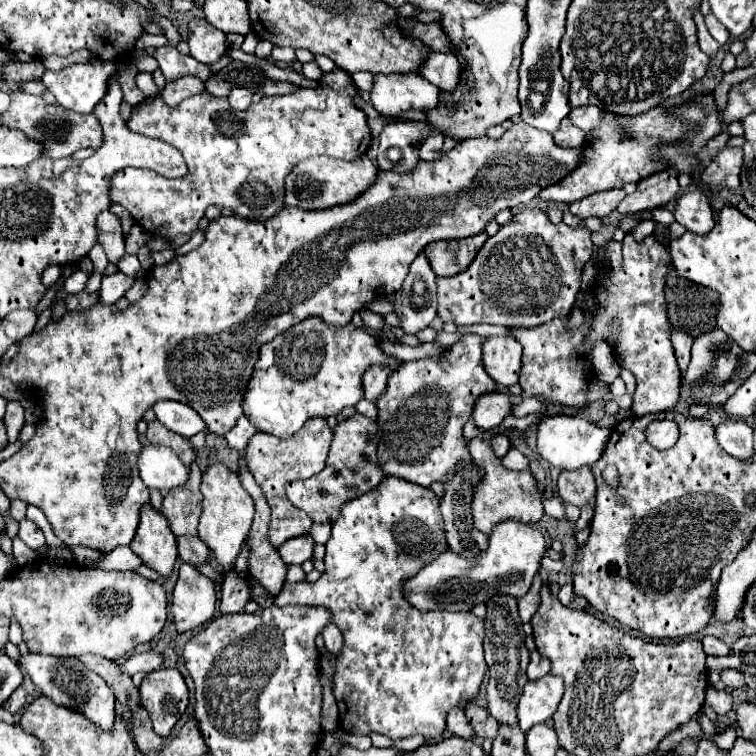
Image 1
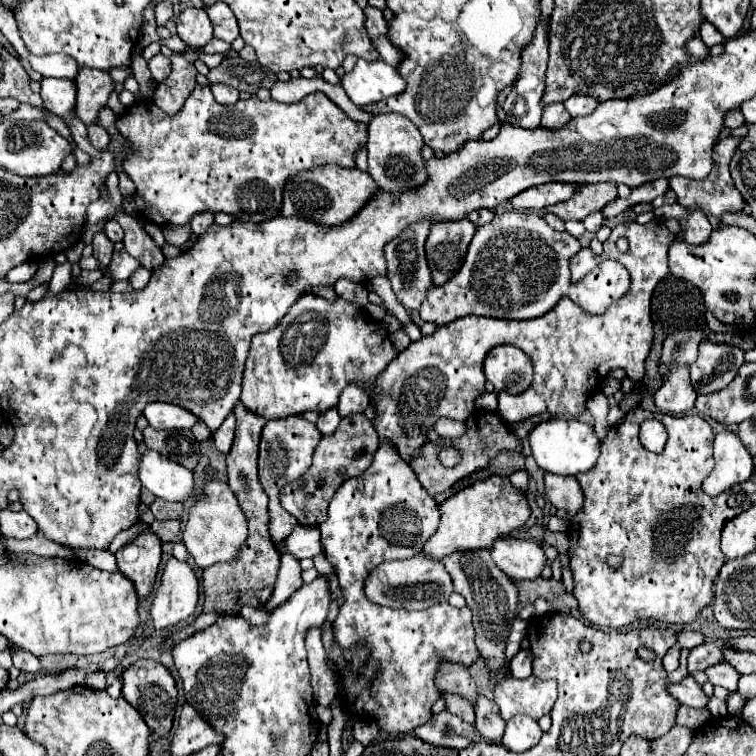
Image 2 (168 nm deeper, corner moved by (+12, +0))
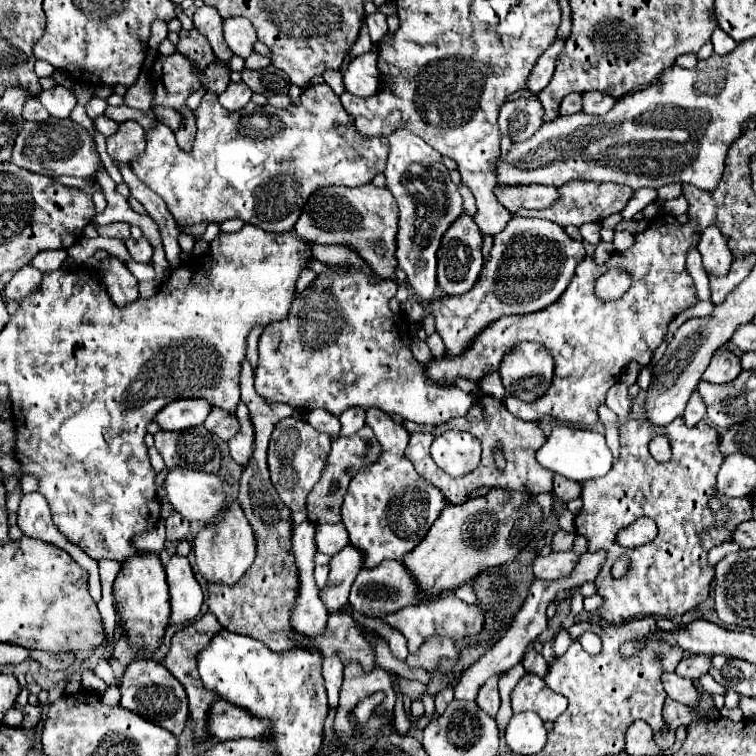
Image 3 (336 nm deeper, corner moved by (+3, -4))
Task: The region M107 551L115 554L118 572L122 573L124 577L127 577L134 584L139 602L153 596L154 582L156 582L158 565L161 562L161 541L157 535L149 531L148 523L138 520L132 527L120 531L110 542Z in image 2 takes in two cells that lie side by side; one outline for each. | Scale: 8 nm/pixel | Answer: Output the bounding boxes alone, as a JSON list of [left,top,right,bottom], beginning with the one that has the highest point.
[[107,520,149,554],[115,531,161,602]]

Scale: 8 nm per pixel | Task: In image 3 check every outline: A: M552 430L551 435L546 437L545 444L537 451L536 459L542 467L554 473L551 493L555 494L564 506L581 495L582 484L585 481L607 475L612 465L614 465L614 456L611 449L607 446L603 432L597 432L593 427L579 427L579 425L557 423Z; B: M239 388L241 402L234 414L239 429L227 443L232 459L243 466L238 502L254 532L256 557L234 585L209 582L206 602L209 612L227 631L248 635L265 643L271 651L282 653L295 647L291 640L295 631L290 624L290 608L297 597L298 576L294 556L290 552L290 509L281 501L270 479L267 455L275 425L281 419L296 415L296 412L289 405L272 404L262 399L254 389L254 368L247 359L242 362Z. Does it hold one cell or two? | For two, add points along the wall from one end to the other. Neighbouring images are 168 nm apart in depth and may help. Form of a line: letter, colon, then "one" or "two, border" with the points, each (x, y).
A: two, border (554, 474), (561, 474), (581, 484)
B: two, border (241, 402), (248, 410), (253, 429), (252, 451), (243, 466)

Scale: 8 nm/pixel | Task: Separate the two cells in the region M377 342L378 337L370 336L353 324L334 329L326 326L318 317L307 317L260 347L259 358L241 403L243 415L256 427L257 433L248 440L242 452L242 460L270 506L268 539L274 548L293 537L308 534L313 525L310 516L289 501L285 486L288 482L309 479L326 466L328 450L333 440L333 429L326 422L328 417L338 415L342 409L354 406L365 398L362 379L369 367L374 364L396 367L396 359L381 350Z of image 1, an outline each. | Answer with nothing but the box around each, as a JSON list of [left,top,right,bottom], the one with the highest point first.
[[241,317,396,439],[242,419,333,548]]

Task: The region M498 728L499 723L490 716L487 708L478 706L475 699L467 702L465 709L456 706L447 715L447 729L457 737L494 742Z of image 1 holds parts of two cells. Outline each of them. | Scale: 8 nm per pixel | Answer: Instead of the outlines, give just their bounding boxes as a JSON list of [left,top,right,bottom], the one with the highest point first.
[[465,699,499,742],[447,706,476,740]]

